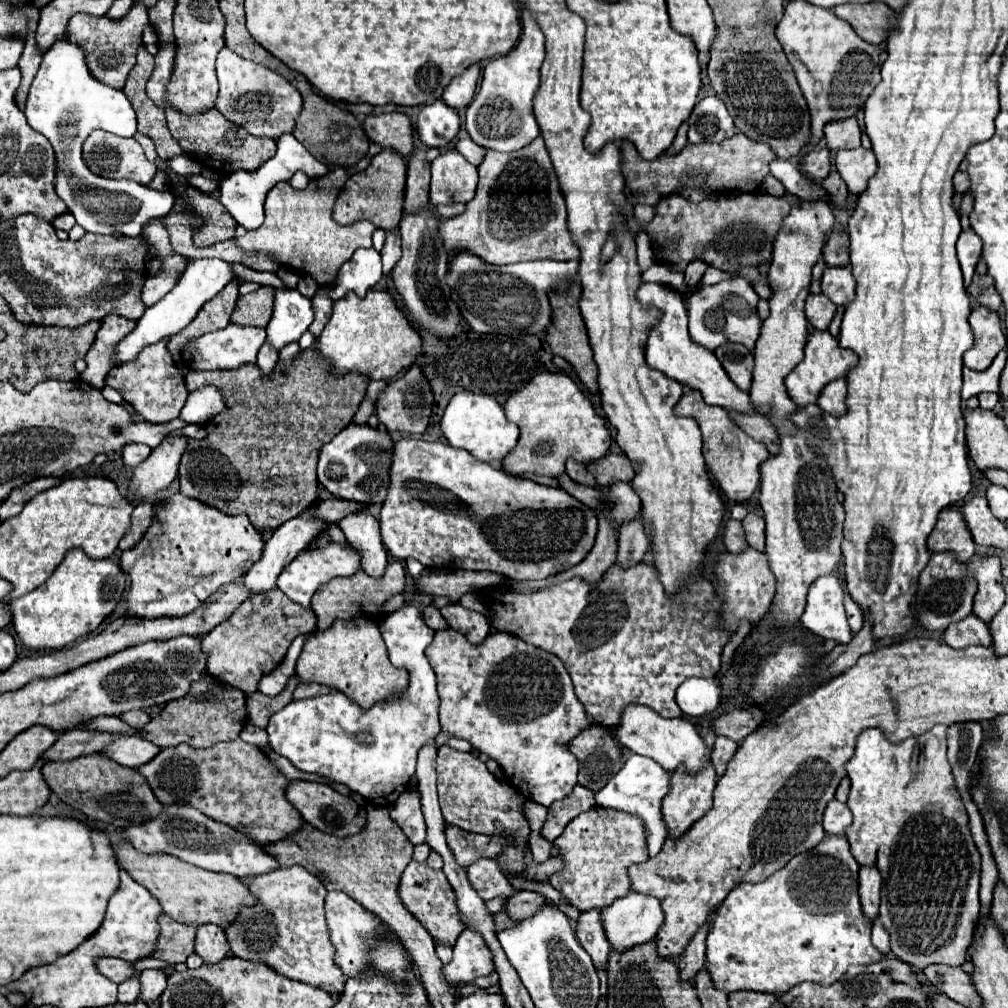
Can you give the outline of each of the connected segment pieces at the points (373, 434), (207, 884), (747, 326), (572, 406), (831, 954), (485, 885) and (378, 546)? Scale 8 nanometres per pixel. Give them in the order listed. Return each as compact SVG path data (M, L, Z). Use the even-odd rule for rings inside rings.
M358 424L346 426L328 444L322 446L318 460L318 482L336 498L354 500L360 504L382 504L388 490L392 444L394 442L388 432ZM378 448L380 448L380 460L378 460Z
M96 824L96 828L104 830L106 836L110 838L110 844L112 844L118 866L124 868L132 876L132 880L142 884L160 902L162 910L178 922L192 924L192 926L212 922L216 926L224 926L224 924L228 924L230 920L236 918L236 912L240 910L240 906L256 904L256 898L232 874L210 872L210 870L186 864L172 854L162 854L162 852L144 854L144 852L136 850L130 842L122 840L118 830L110 832L108 826L104 826L104 824L100 824L100 826Z
M730 278L722 280L714 286L704 286L696 292L692 292L686 298L686 310L688 310L688 330L696 344L708 350L716 350L718 346L726 342L740 342L746 348L754 348L756 338L760 334L760 320L756 314L758 294L754 292L752 284L744 278Z
M538 374L522 390L514 392L504 412L508 422L520 428L516 448L502 460L504 472L512 476L538 474L538 476L560 476L568 458L588 464L606 456L610 448L610 432L604 418L600 418L586 394L566 374Z
M826 836L816 850L794 856L782 870L762 882L738 884L716 910L714 924L706 940L706 968L712 972L718 988L726 992L754 990L768 994L784 994L792 986L812 980L832 984L846 974L848 966L868 966L882 958L872 944L868 922L858 896L860 864L850 852L846 838Z
M480 858L472 862L468 868L468 880L472 880L472 886L484 900L492 900L496 896L512 896L514 888L502 874L498 862L494 858Z
M364 508L352 512L350 516L344 516L338 526L346 534L348 544L360 554L362 570L374 578L382 576L388 562L388 554L384 544L380 542L378 520Z

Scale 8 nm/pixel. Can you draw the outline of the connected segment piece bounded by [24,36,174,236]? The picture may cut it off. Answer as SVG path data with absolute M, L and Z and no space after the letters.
M60 38L42 58L40 70L34 76L30 86L28 102L24 108L28 124L42 132L54 146L56 152L56 192L66 200L70 214L76 222L94 234L124 234L140 236L144 220L164 218L174 202L168 190L152 190L132 180L110 180L100 178L84 166L82 160L82 142L86 136L100 128L106 132L118 132L118 136L134 136L136 132L136 114L132 104L122 90L100 84L84 62L84 54L78 46Z

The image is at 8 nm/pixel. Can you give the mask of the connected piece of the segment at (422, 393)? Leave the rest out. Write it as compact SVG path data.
M410 366L402 378L392 380L388 384L388 388L378 396L378 402L376 402L376 416L388 428L388 432L422 434L428 426L430 412L432 412L430 384L426 382L426 378L418 366Z

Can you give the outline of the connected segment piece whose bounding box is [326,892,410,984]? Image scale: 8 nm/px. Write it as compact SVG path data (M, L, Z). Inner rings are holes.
M328 892L326 896L326 920L330 928L330 940L336 946L336 964L344 970L346 976L358 976L368 966L374 966L378 972L394 972L398 982L404 982L404 968L410 964L410 958L400 942L396 942L394 934L390 938L380 938L382 922L378 916L362 908L356 900L352 900L344 892ZM376 930L376 936L374 936Z

